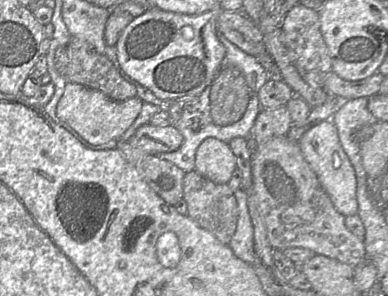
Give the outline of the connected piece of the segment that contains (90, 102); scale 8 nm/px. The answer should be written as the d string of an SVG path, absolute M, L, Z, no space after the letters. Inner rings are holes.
M67 82L56 107L57 116L69 124L87 142L100 145L117 140L130 127L141 112L143 101L134 97L122 102L109 99L99 90Z

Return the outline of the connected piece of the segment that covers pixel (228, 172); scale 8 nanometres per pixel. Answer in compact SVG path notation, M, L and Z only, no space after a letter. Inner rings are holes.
M209 137L198 146L195 171L203 177L218 184L227 184L235 168L236 158L227 143Z

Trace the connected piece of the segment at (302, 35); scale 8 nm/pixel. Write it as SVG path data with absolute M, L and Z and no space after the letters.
M301 3L293 6L282 21L286 47L294 53L301 72L332 71L328 48L320 31L319 13Z

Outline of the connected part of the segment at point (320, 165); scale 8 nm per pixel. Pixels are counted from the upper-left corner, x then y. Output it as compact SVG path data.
M323 120L308 129L298 142L304 159L314 171L321 187L329 196L335 209L343 216L357 214L357 179L351 162L344 152L335 125Z

